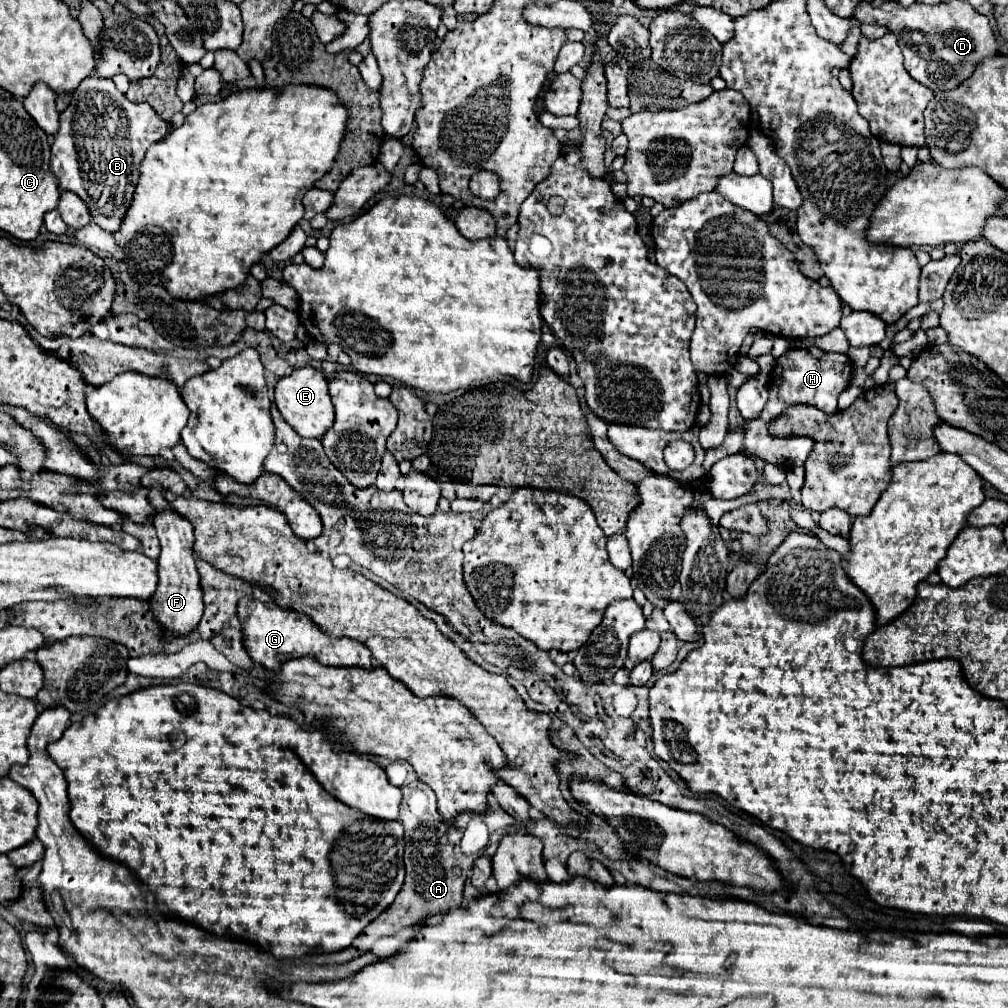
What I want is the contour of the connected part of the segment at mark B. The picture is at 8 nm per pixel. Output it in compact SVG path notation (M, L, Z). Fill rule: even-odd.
M89 76L85 78L77 90L73 90L69 106L59 116L59 130L53 136L51 144L51 172L55 174L61 190L73 190L89 208L91 218L105 232L115 234L123 224L123 214L127 214L131 206L131 198L135 194L139 182L139 166L147 152L147 148L165 138L169 126L155 110L147 104L129 102L113 84L113 80Z

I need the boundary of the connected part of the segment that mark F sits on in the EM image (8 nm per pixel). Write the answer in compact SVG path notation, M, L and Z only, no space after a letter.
M145 486L149 490L149 502L155 506L153 526L157 530L157 538L161 542L159 564L159 586L153 594L151 610L159 626L163 626L163 638L183 638L195 630L199 618L203 616L203 592L199 586L199 572L195 568L195 552L193 552L193 526L181 514L171 510L171 504L163 498L163 486Z

